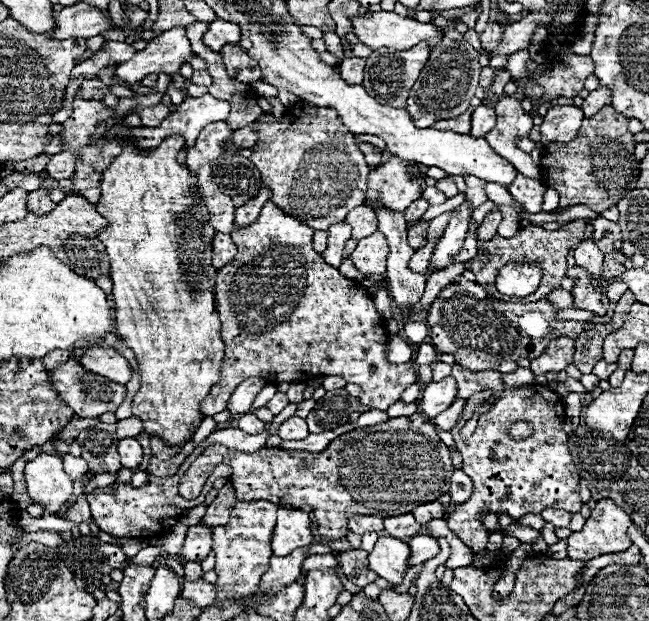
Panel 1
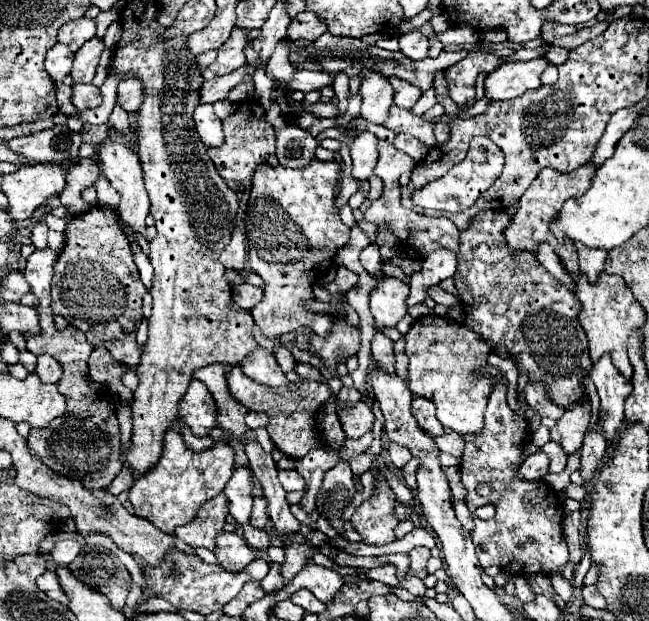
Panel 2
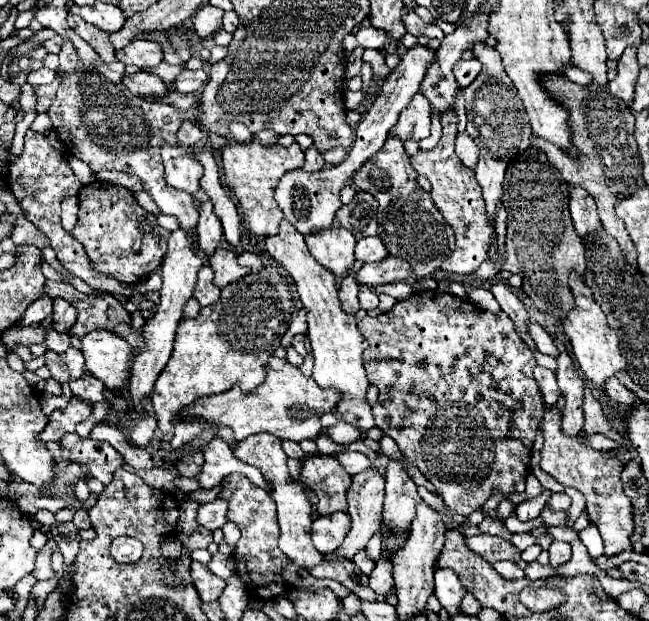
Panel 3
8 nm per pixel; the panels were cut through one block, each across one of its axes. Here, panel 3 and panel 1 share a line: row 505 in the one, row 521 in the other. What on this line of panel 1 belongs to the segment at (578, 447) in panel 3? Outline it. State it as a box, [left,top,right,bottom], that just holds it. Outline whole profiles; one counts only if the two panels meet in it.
[566,498,632,560]

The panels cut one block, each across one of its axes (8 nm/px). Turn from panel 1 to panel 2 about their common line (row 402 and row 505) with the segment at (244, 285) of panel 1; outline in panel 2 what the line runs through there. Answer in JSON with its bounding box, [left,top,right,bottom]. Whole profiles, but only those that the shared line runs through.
[174,476,394,550]

